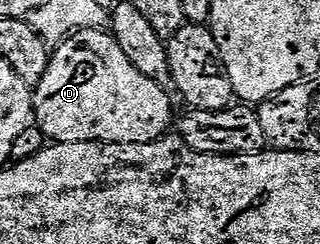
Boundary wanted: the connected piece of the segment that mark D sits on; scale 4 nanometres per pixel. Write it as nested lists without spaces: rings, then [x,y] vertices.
[[[82,29],[65,41],[60,41],[51,54],[51,62],[39,85],[34,86],[34,124],[51,143],[89,143],[100,141],[110,145],[147,145],[160,140],[171,125],[171,97],[164,86],[141,75],[125,56],[110,32],[102,29]]]

